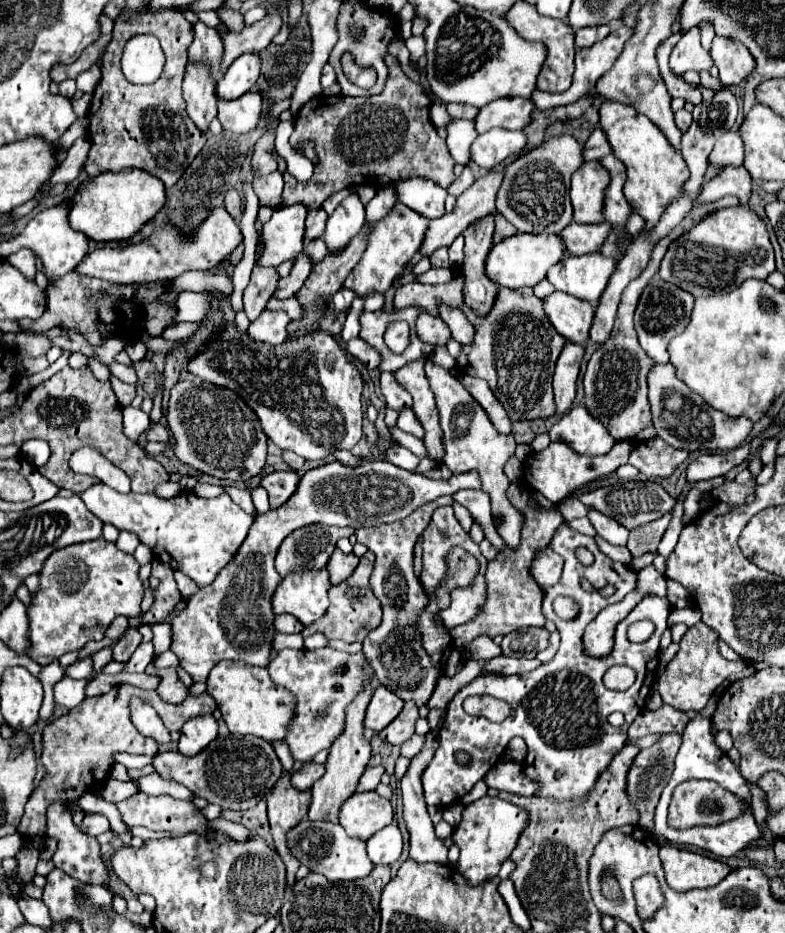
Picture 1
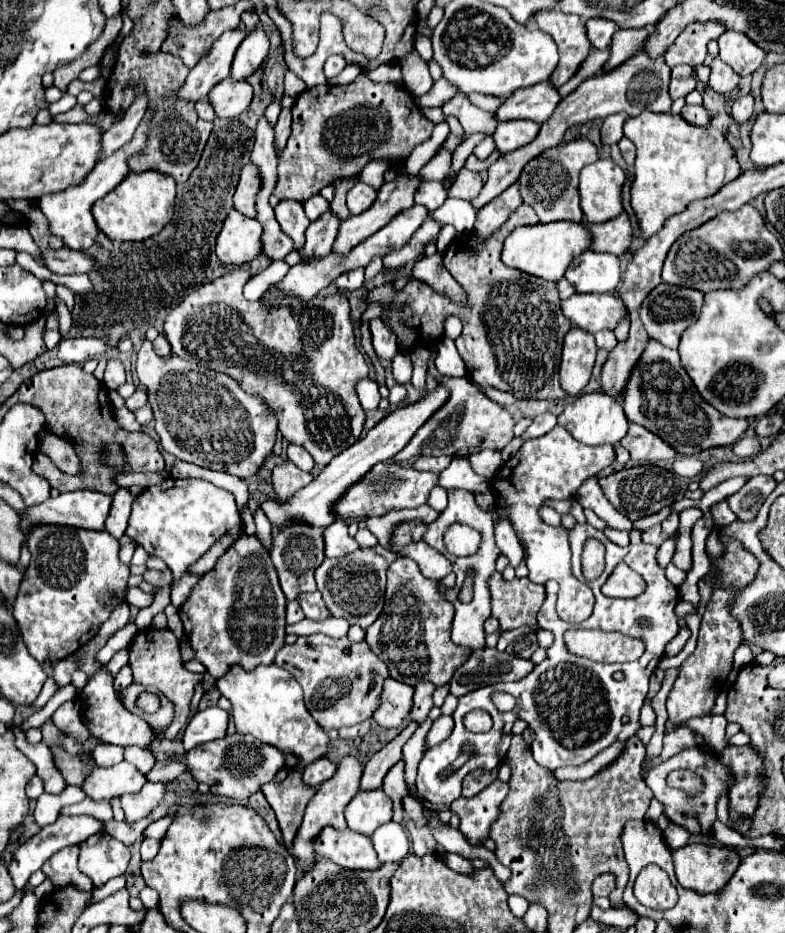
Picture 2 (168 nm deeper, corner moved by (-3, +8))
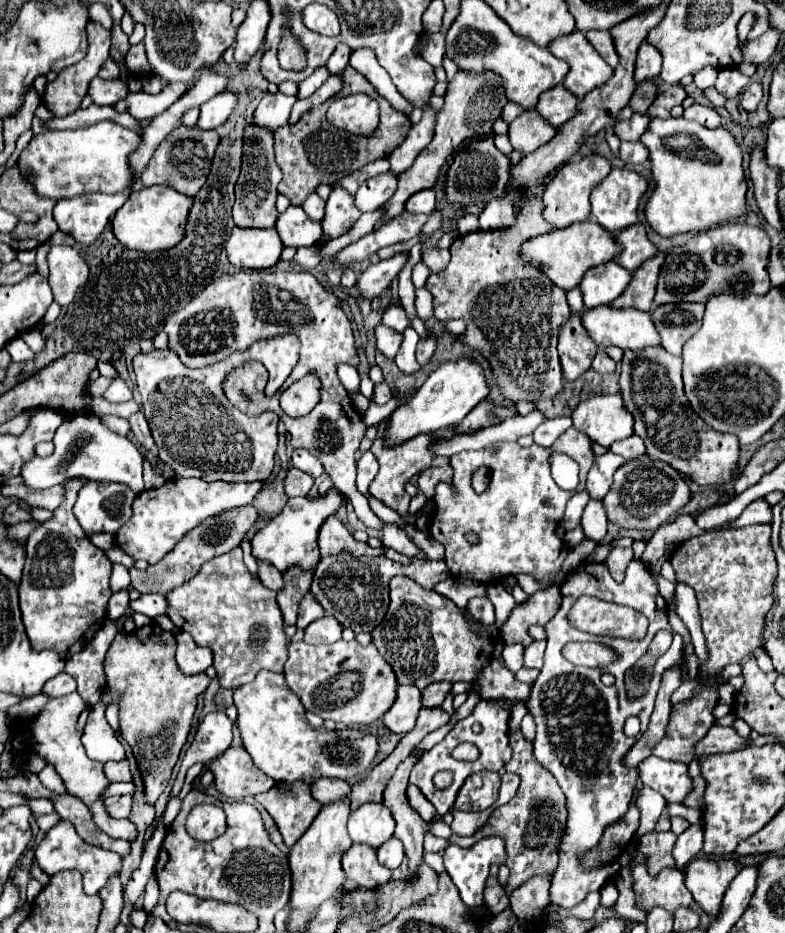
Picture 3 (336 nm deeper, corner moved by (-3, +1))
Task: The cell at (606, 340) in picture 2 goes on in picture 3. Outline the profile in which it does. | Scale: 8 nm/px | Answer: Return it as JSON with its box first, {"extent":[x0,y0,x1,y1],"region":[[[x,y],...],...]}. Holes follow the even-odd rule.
{"extent":[592,348,616,374],"region":[[[598,348],[596,356],[594,356],[594,362],[592,362],[592,368],[600,374],[606,374],[606,372],[614,372],[616,368],[616,362],[604,352],[604,348]]]}

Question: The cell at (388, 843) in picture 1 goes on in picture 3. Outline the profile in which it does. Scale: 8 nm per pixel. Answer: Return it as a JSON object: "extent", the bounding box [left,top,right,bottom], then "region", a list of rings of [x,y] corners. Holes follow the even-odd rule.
{"extent":[378,838,404,870],"region":[[[390,838],[378,848],[378,862],[384,864],[386,868],[394,870],[402,864],[402,860],[404,860],[404,848],[398,838]]]}

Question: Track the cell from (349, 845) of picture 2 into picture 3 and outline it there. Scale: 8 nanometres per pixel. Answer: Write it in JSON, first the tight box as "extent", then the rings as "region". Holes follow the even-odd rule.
{"extent":[342,844,392,888],"region":[[[352,844],[342,854],[342,868],[348,884],[376,888],[392,878],[392,872],[376,860],[376,850],[368,844]]]}

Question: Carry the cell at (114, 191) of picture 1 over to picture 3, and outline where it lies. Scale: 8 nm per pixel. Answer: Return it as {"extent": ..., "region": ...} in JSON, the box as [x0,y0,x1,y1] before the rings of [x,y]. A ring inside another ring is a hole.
{"extent":[112,186,192,252],"region":[[[150,186],[142,190],[132,190],[126,204],[112,218],[112,232],[120,244],[138,252],[156,252],[172,248],[184,236],[184,220],[188,218],[188,208],[192,198],[176,192],[172,186]]]}

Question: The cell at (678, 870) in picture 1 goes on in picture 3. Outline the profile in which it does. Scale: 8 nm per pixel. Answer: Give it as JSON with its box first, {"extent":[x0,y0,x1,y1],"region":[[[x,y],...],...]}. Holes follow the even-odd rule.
{"extent":[684,858,742,916],"region":[[[696,858],[686,866],[684,882],[698,906],[710,916],[716,916],[720,900],[740,868],[742,864],[734,858]]]}

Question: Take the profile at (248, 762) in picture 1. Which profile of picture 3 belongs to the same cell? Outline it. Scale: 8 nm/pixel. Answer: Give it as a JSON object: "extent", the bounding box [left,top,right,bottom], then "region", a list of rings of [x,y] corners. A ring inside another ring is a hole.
{"extent":[208,746,276,800],"region":[[[230,746],[208,766],[208,770],[214,774],[216,790],[234,800],[268,792],[276,784],[270,776],[256,768],[244,746]]]}

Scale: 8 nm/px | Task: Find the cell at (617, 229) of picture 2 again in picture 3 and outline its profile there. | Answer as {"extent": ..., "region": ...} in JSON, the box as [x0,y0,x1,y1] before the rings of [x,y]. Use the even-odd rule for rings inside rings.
{"extent":[616,224,658,270],"region":[[[632,224],[624,228],[616,236],[616,242],[622,246],[622,252],[616,256],[616,262],[626,270],[634,270],[640,262],[658,254],[658,248],[646,238],[646,230],[642,224]]]}

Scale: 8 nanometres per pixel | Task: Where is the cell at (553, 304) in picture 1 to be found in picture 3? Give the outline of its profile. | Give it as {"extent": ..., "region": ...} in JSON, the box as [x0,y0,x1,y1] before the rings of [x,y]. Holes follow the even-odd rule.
{"extent":[580,304,660,350],"region":[[[610,304],[596,306],[596,308],[584,308],[580,312],[582,324],[592,336],[592,340],[606,348],[606,346],[620,346],[622,350],[640,350],[646,346],[658,346],[660,336],[656,332],[656,326],[652,324],[648,312],[640,312],[636,308],[614,308]]]}

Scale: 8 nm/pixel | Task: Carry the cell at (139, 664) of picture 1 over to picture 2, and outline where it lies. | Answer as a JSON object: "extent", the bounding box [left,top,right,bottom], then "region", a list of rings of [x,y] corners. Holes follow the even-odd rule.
{"extent":[113,665,132,693],"region":[[[126,665],[126,667],[122,667],[122,669],[120,669],[118,675],[114,678],[113,686],[116,693],[119,693],[127,688],[132,682],[132,669],[128,669],[128,665]]]}

